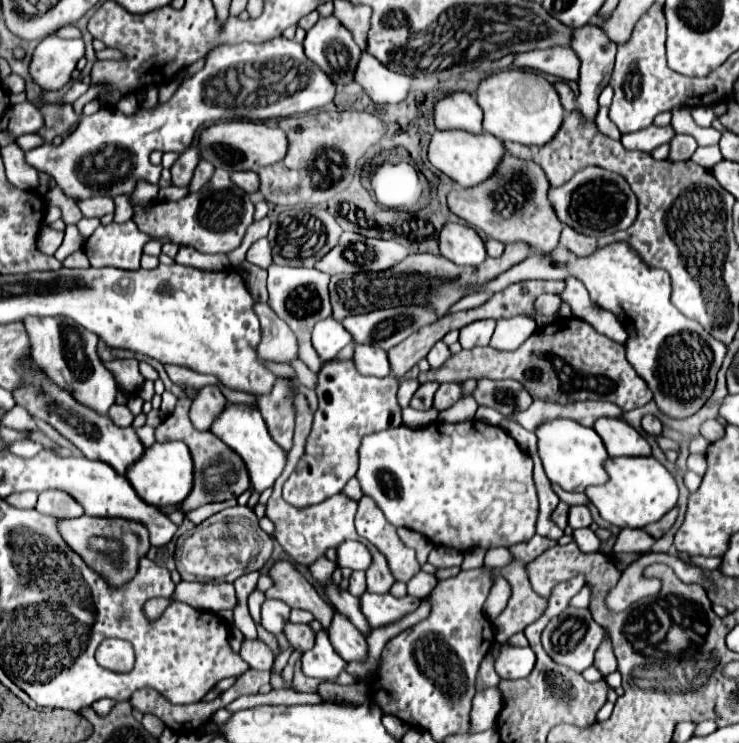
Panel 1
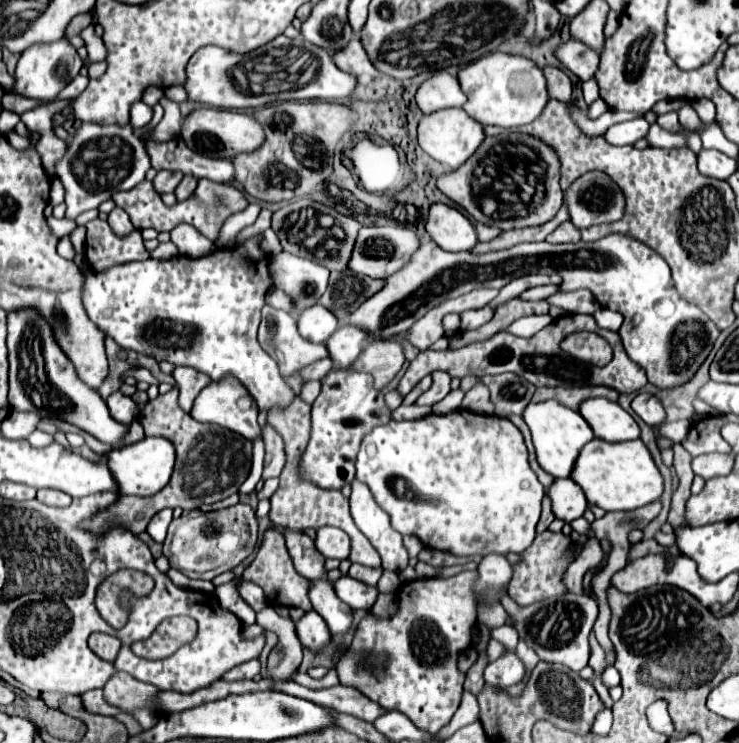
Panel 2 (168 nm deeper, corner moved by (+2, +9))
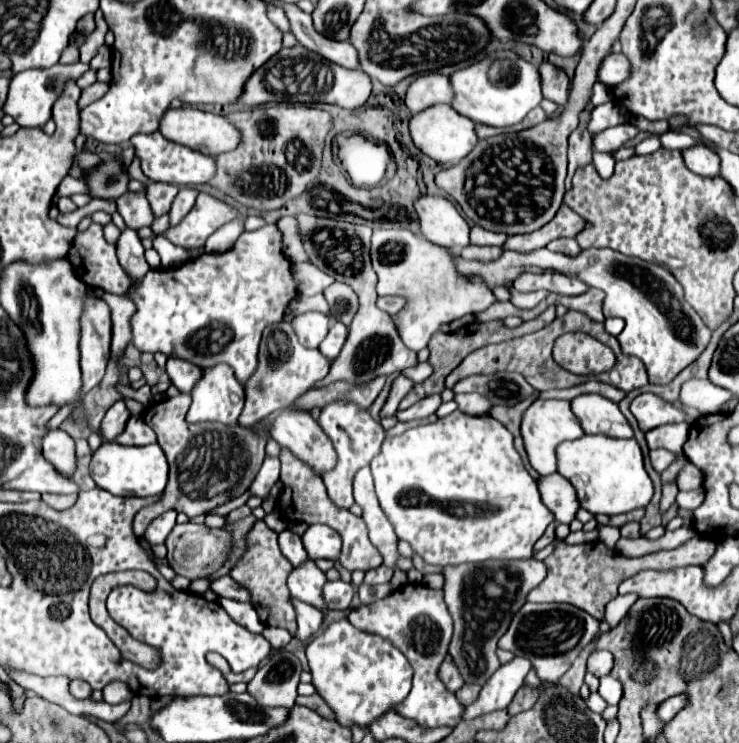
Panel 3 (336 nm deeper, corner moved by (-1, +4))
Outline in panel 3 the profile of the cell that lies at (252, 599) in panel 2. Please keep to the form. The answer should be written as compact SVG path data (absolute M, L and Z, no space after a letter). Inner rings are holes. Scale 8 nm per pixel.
M230 576L216 578L212 582L212 590L218 596L224 596L224 598L232 598L232 600L240 600L240 602L250 602L250 592L244 590L244 586L236 584L236 580L232 580Z

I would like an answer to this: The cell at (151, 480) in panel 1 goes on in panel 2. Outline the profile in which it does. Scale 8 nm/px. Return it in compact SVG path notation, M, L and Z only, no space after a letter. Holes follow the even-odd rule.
M145 437L133 445L121 445L119 449L111 449L103 455L107 459L107 467L121 489L121 495L155 495L165 487L173 473L175 463L175 447L163 437Z

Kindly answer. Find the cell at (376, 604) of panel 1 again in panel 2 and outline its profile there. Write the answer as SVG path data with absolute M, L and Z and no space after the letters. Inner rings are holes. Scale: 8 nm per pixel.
M343 575L337 579L337 583L333 583L333 589L337 593L337 597L347 603L353 609L365 609L369 611L373 607L373 603L377 601L377 589L369 587L349 575Z

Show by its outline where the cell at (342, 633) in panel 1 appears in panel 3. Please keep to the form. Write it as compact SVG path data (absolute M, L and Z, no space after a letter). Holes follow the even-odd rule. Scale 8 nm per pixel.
M312 560L302 564L300 568L294 568L292 574L288 576L290 594L294 598L298 598L300 602L312 604L314 608L318 608L324 614L330 610L328 604L324 604L324 598L322 598L322 588L324 588L326 582L328 582L326 574Z

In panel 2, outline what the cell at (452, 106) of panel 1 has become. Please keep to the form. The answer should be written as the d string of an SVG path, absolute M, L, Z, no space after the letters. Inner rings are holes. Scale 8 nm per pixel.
M439 71L419 85L415 103L425 115L429 115L447 107L461 107L465 103L465 95L457 83L457 77L447 71Z

